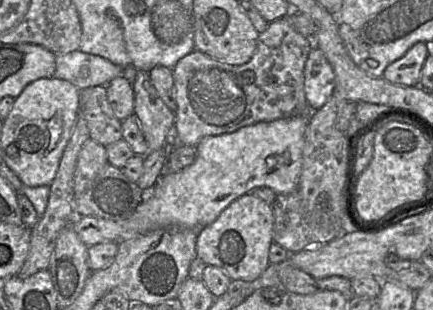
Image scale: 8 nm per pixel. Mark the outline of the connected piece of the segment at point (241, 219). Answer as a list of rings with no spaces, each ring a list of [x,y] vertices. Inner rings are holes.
[[[246,193],[231,202],[209,225],[198,231],[196,254],[206,265],[222,269],[231,280],[253,281],[269,266],[274,216],[271,204]]]

